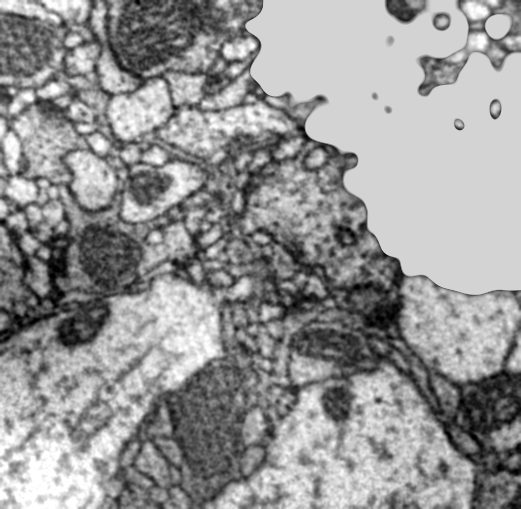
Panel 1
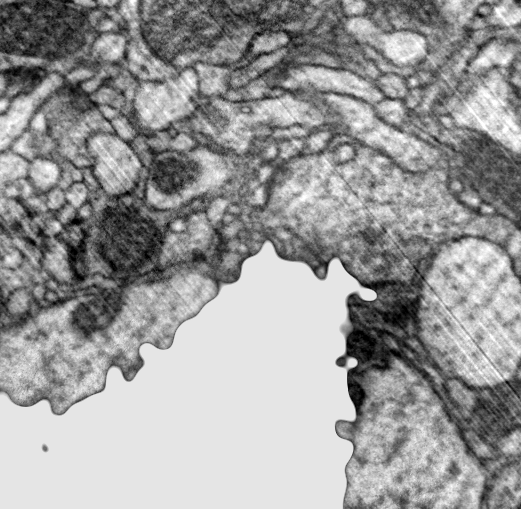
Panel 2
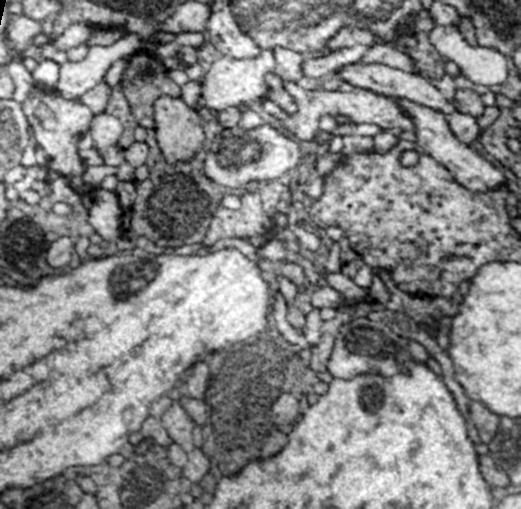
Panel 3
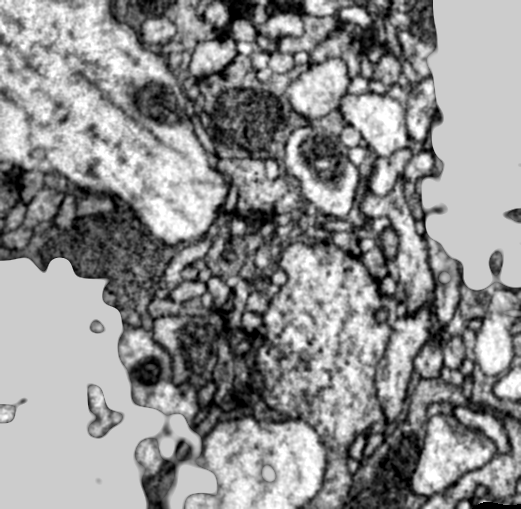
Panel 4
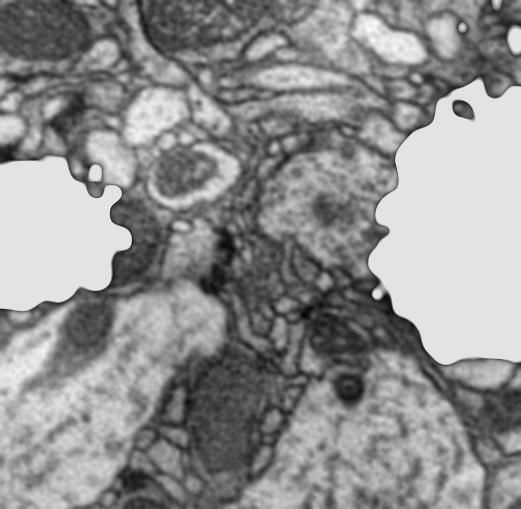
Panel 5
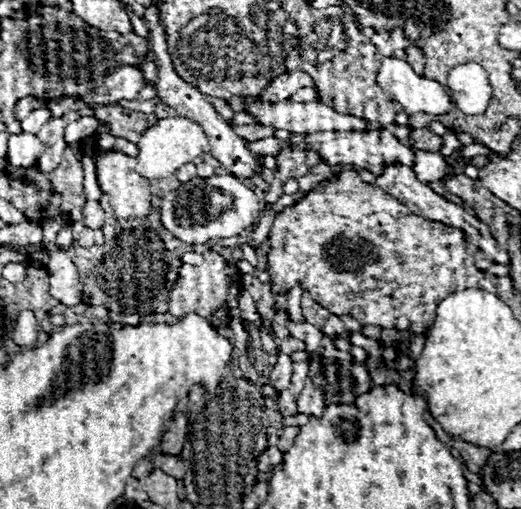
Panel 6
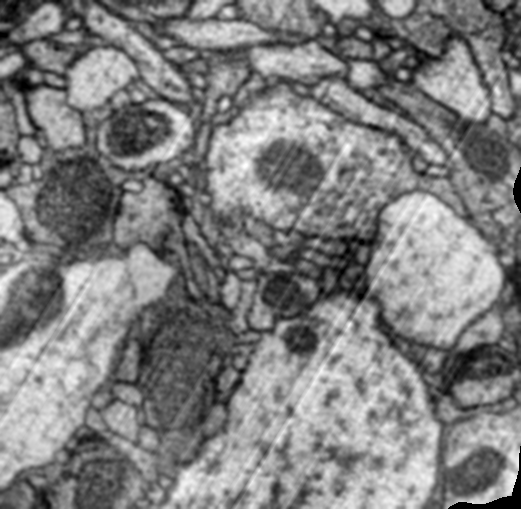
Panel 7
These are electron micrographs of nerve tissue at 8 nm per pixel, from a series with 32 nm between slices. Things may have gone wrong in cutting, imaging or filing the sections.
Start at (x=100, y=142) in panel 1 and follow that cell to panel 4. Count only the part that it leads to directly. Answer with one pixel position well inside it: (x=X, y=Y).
(x=359, y=85)

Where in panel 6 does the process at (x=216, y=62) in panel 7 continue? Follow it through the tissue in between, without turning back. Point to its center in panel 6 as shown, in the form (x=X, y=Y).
(x=294, y=163)

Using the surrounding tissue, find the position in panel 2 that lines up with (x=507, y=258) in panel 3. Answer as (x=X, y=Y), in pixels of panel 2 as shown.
(x=460, y=233)

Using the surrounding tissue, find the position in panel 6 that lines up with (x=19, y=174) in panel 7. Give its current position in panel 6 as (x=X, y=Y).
(x=82, y=237)

